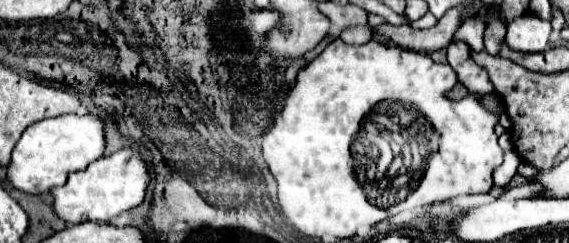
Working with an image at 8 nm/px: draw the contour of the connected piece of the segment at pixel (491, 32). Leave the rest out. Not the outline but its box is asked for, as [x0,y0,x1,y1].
[484,19,505,56]

